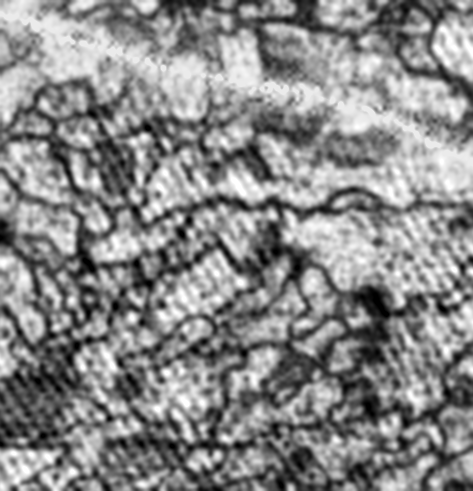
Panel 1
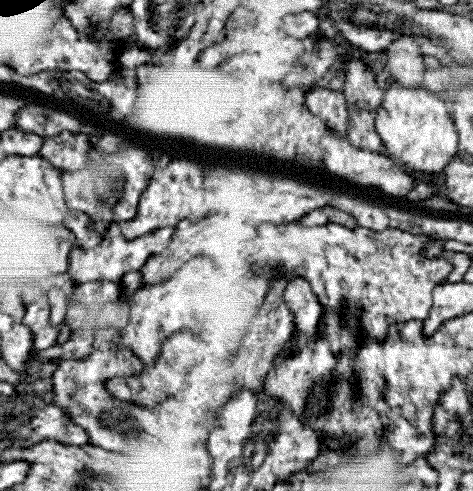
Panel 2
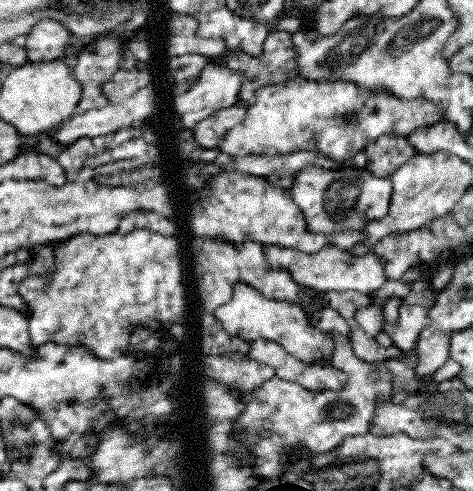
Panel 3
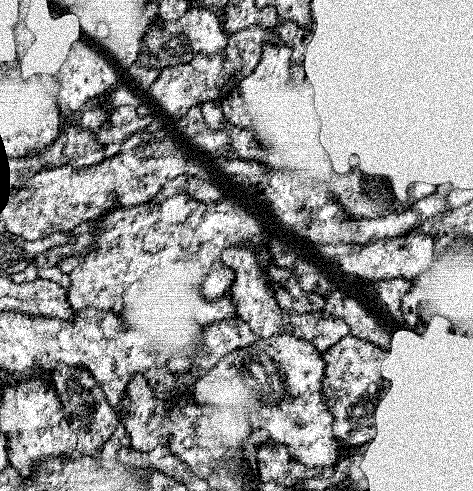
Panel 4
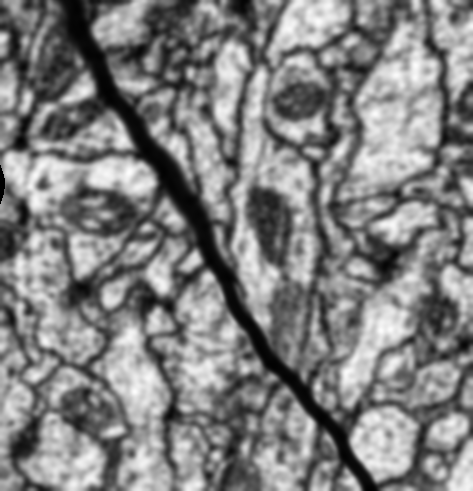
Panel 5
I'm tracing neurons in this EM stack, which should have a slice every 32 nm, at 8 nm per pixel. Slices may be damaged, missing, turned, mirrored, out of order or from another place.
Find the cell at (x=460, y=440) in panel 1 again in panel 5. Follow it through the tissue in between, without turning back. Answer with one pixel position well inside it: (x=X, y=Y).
(x=85, y=400)

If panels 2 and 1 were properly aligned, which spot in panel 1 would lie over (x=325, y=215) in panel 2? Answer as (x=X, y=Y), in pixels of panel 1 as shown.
(x=348, y=199)

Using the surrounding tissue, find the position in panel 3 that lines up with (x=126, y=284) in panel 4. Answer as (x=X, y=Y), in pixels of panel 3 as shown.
(x=99, y=316)

